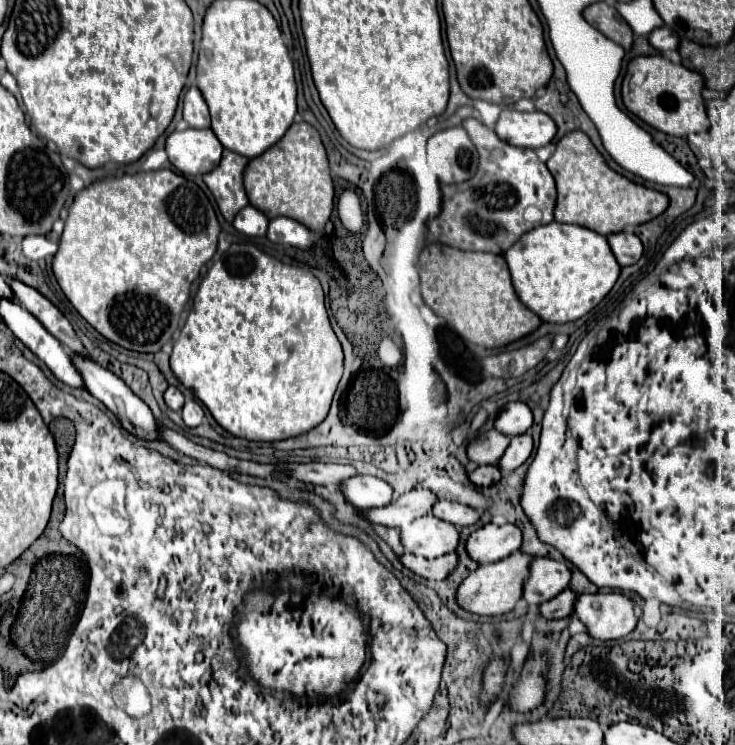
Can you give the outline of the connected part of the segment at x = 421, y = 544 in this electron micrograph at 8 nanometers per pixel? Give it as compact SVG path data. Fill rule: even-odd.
M428 514L402 530L400 540L404 550L416 556L442 556L456 550L458 530L450 522Z

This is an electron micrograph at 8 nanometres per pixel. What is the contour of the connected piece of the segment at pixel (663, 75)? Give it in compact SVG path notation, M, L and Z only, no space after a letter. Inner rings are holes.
M636 56L628 62L622 80L622 102L648 126L670 136L686 136L690 132L704 132L710 128L706 104L700 94L702 88L702 76L682 64L672 64L662 56Z

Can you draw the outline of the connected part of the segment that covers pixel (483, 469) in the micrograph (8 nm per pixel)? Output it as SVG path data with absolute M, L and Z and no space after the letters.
M478 466L468 474L468 480L500 480L498 466Z

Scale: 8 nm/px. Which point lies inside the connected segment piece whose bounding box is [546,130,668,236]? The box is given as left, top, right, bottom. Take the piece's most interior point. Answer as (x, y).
(590, 193)

